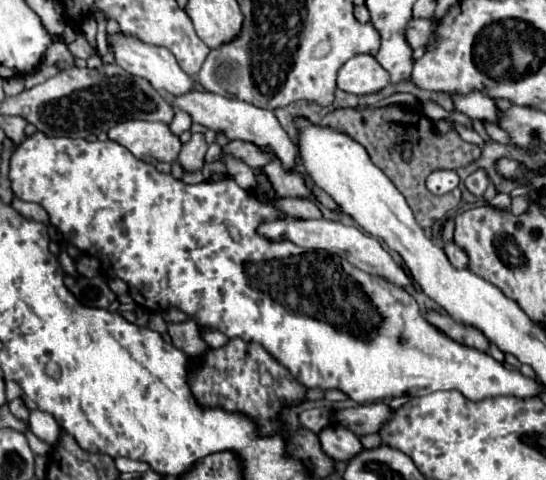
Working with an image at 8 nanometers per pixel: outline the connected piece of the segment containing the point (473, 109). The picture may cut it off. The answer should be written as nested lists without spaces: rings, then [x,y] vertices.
[[[472,91],[472,95],[466,97],[452,97],[456,111],[468,115],[470,119],[480,119],[480,121],[492,121],[496,123],[496,105],[494,99],[488,99],[480,95],[480,91]]]

